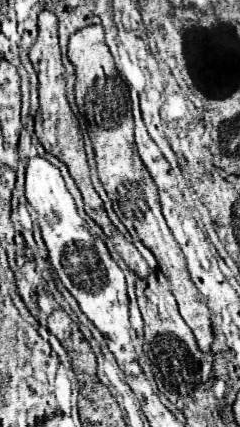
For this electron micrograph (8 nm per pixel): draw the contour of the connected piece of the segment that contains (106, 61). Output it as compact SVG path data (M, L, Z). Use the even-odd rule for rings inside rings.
M87 25L75 31L69 39L69 59L75 65L75 73L77 73L75 99L77 99L81 115L87 121L87 133L95 149L99 179L107 195L113 199L115 207L119 207L121 213L133 221L139 239L155 255L159 263L159 271L171 283L171 291L179 303L181 317L195 333L199 349L207 353L213 343L209 309L205 305L203 295L199 293L199 289L189 277L181 247L171 235L161 215L159 193L157 193L155 181L151 179L147 167L143 165L137 153L135 139L133 139L133 115L129 115L129 89L113 65L113 55L105 43L105 29L101 25Z

